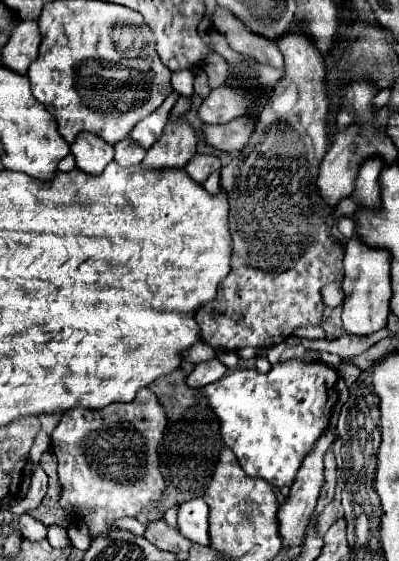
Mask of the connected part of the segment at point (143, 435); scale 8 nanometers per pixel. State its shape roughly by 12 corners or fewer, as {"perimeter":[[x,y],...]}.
{"perimeter":[[157,396],[67,410],[61,508],[91,536],[163,496]]}

